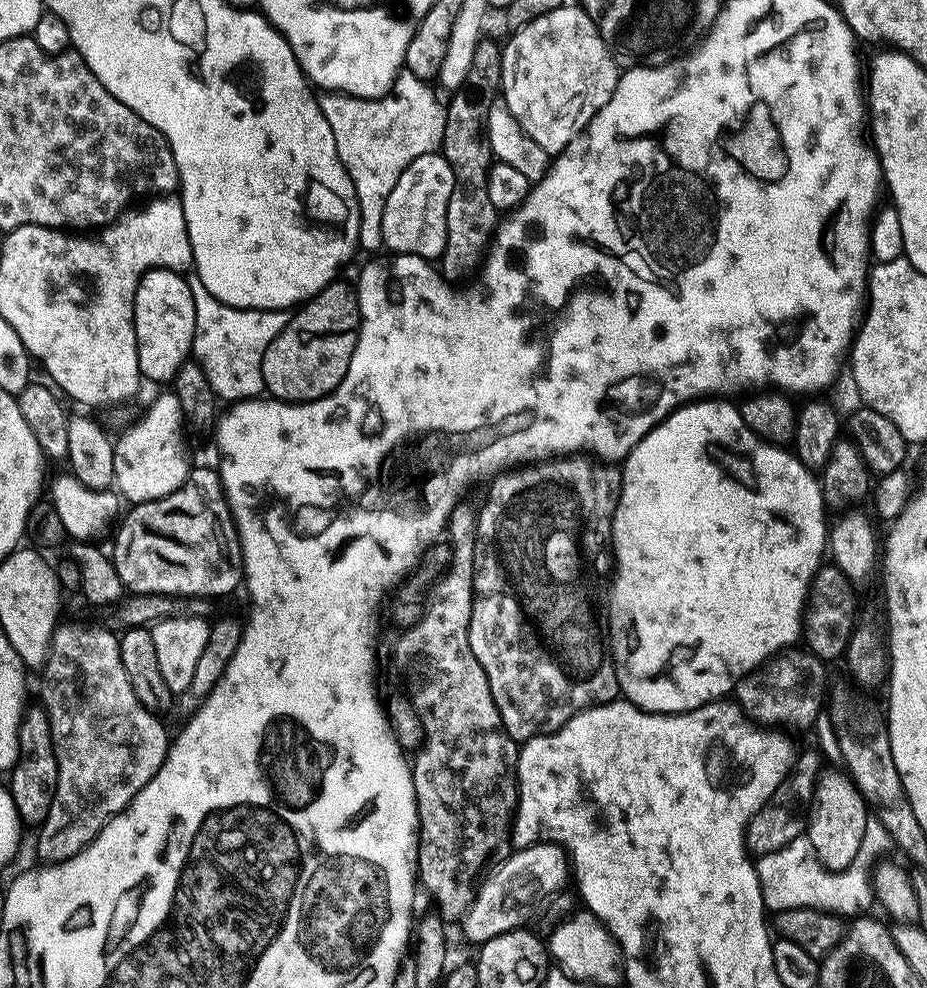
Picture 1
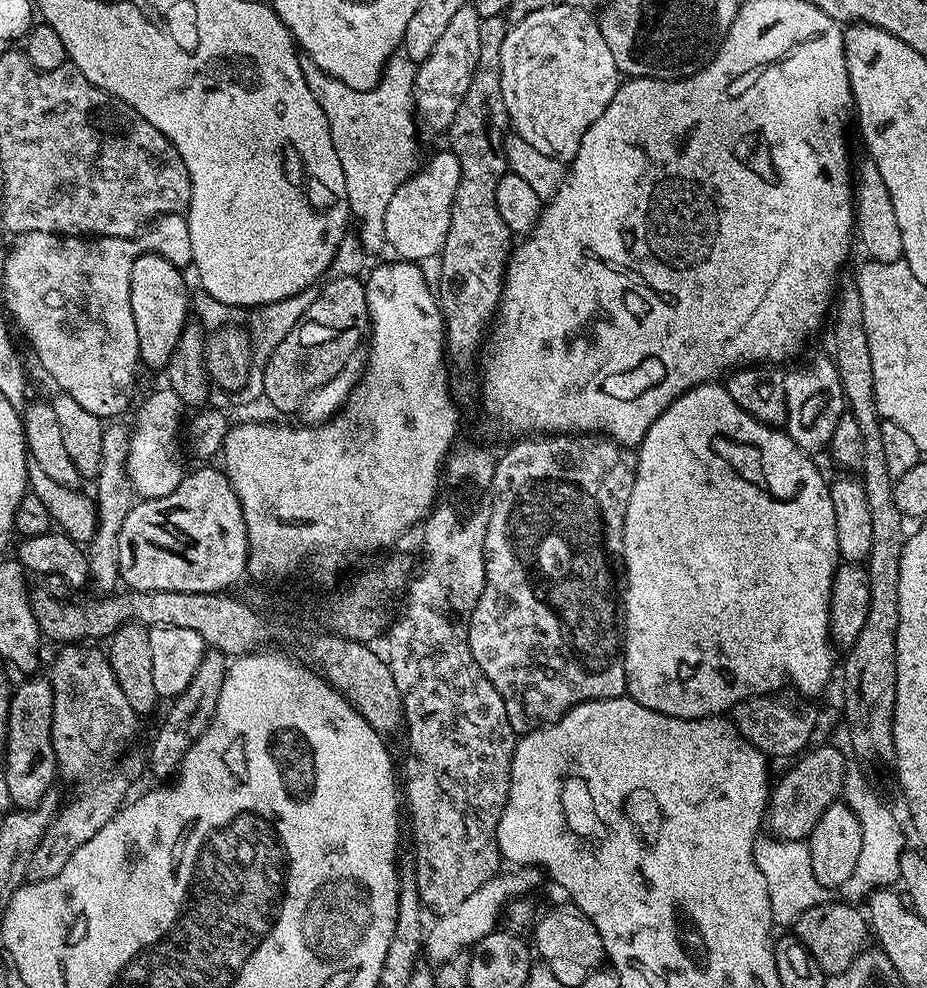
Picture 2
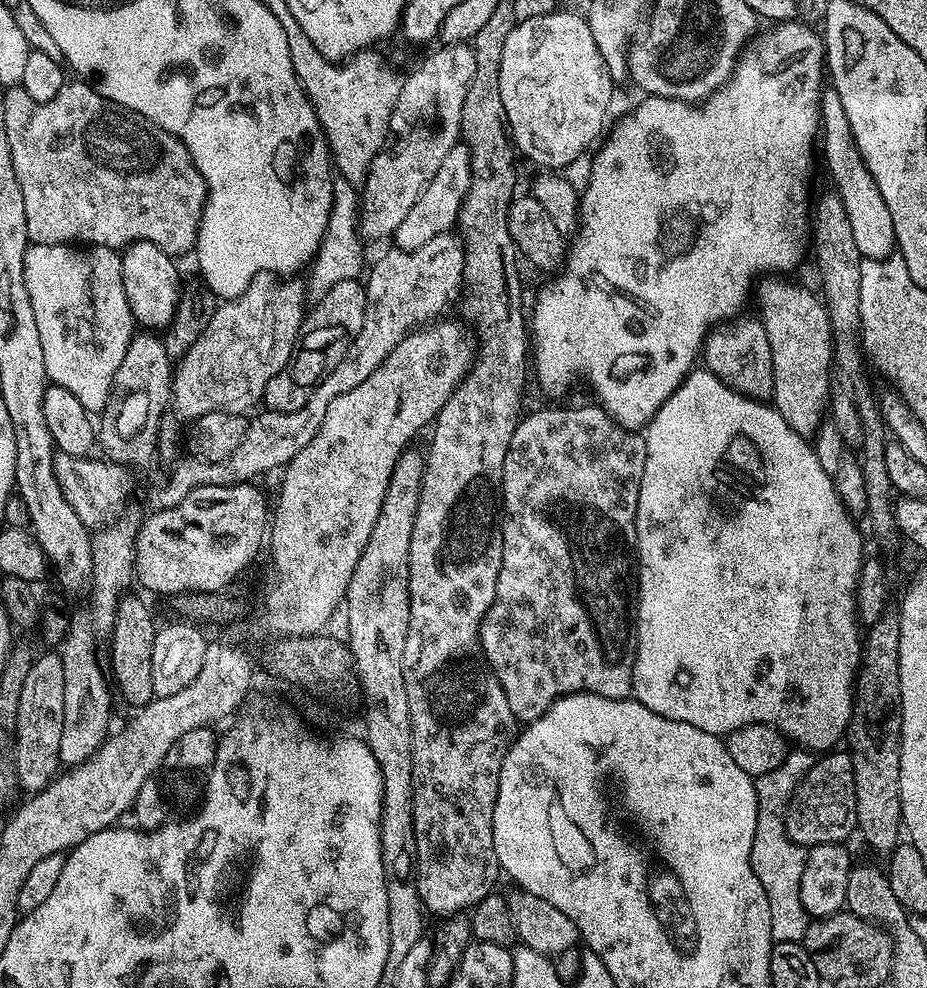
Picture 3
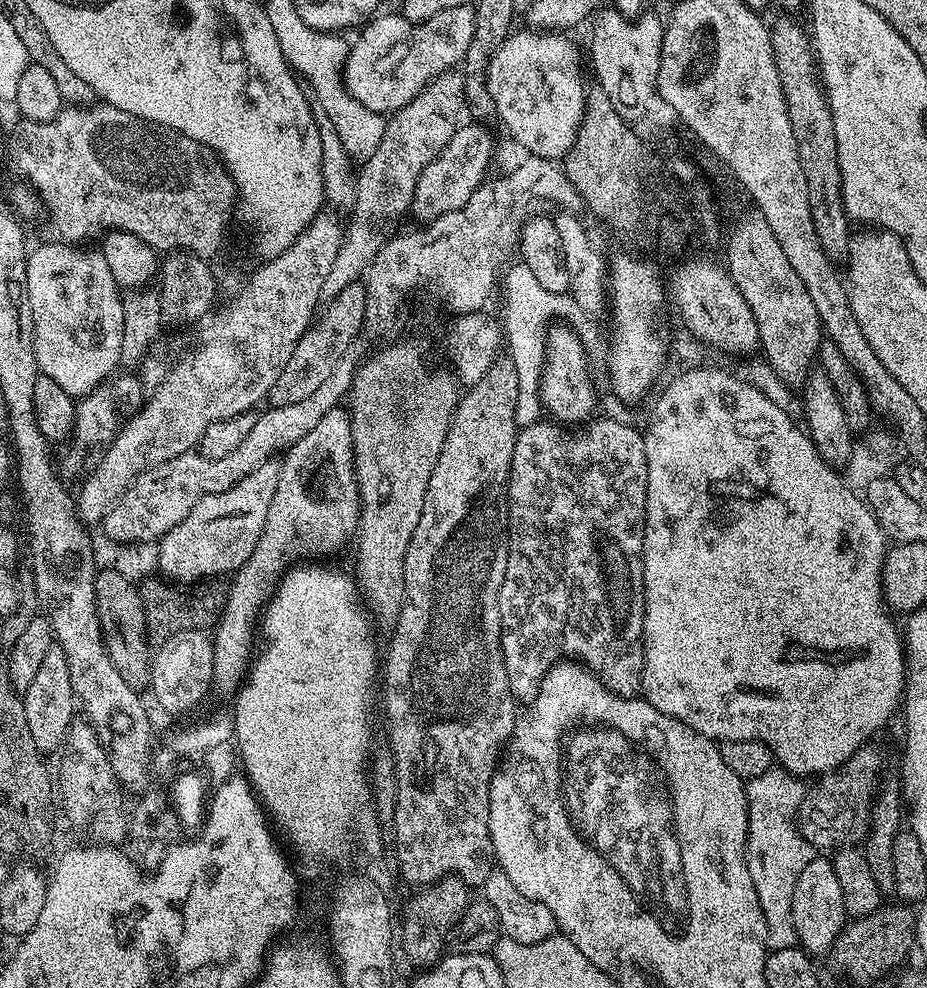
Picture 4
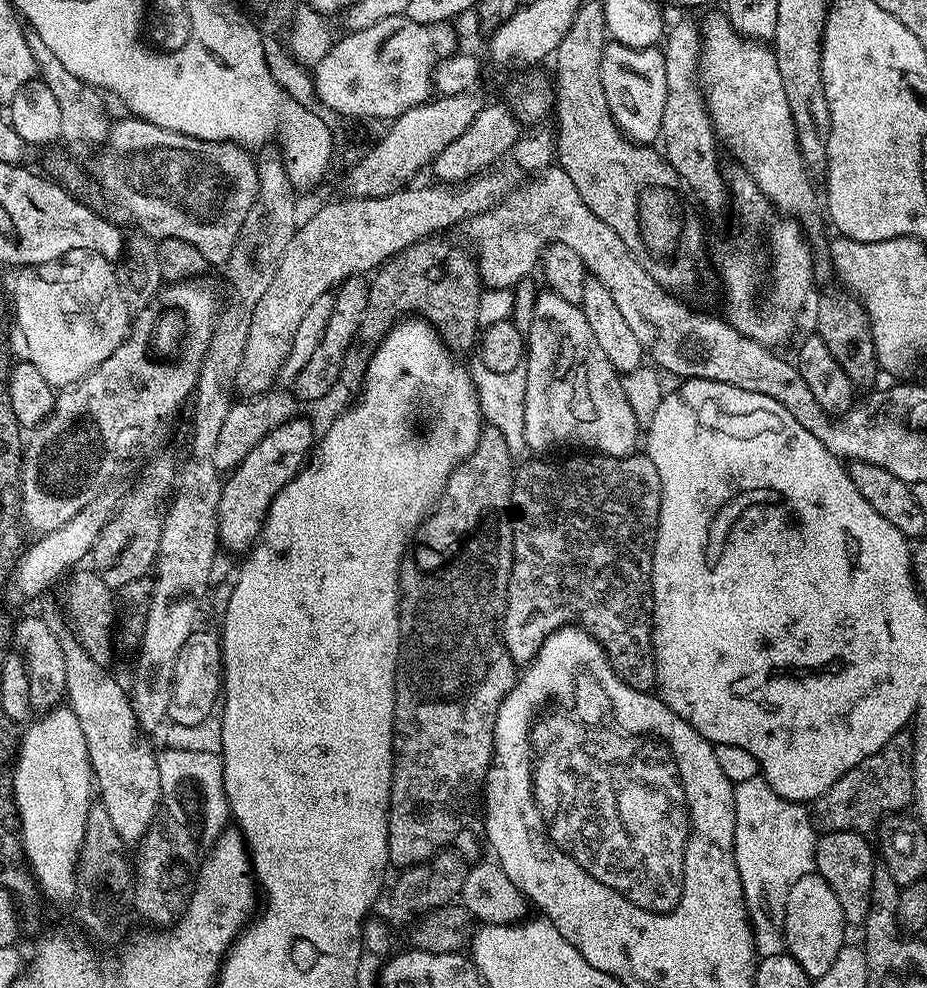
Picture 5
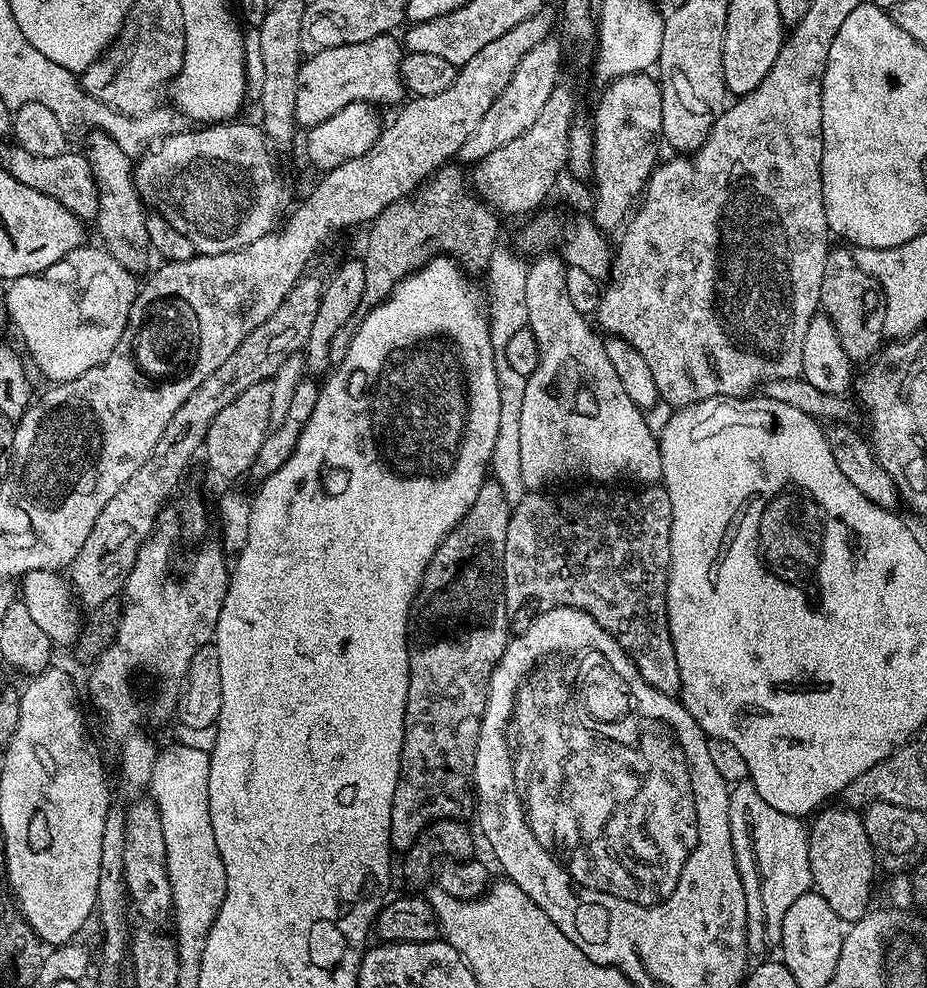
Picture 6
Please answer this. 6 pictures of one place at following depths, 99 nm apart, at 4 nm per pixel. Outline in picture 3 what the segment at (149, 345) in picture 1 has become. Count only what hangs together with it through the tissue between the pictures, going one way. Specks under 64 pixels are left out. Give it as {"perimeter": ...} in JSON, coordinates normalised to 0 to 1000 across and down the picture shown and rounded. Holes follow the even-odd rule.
{"perimeter":[[[147,243],[133,252],[129,260],[132,289],[136,294],[136,306],[140,306],[143,325],[155,334],[180,333],[193,308],[196,284],[190,272],[191,264],[166,245]]]}

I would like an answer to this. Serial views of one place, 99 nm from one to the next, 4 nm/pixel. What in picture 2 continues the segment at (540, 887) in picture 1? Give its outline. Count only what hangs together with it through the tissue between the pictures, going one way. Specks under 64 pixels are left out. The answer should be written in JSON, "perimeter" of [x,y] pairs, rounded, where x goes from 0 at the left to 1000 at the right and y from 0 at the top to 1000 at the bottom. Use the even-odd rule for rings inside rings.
{"perimeter":[[[561,877],[556,881],[548,881],[543,885],[536,885],[520,901],[513,901],[494,917],[494,921],[485,921],[485,925],[470,927],[467,935],[461,940],[457,948],[457,964],[462,968],[461,975],[466,978],[474,978],[493,971],[495,964],[504,965],[524,945],[536,942],[539,926],[544,927],[548,916],[558,908],[569,908],[574,905],[585,891],[585,883],[578,877]]]}

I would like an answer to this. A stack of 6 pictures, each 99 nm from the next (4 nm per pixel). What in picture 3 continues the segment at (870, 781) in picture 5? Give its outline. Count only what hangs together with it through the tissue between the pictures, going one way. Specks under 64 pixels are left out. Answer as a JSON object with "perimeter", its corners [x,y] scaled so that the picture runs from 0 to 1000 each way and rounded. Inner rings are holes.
{"perimeter":[[[894,760],[877,772],[866,791],[859,797],[846,831],[850,847],[868,860],[883,854],[910,854],[914,846],[924,841],[921,775],[914,760]]]}

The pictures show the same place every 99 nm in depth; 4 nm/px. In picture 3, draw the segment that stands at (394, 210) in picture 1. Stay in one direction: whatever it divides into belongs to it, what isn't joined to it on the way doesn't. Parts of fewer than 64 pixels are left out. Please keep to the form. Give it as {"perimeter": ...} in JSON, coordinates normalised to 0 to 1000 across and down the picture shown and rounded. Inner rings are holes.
{"perimeter":[[[499,144],[492,146],[481,156],[481,164],[472,168],[472,176],[455,192],[451,204],[447,204],[442,217],[434,221],[434,227],[429,229],[425,240],[426,250],[438,255],[449,255],[451,249],[460,249],[464,241],[472,241],[479,235],[488,235],[490,228],[496,221],[496,210],[503,200],[503,192],[507,188],[507,166],[509,157]]]}

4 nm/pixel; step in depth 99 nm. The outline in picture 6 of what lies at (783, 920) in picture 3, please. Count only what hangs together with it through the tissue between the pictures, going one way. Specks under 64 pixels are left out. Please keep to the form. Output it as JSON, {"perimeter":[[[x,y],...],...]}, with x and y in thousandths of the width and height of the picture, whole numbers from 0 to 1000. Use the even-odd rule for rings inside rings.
{"perimeter":[[[808,788],[789,795],[785,823],[792,872],[805,905],[807,963],[812,969],[824,970],[840,961],[848,921],[876,899],[872,838],[864,827],[844,824],[844,820],[830,816]]]}

